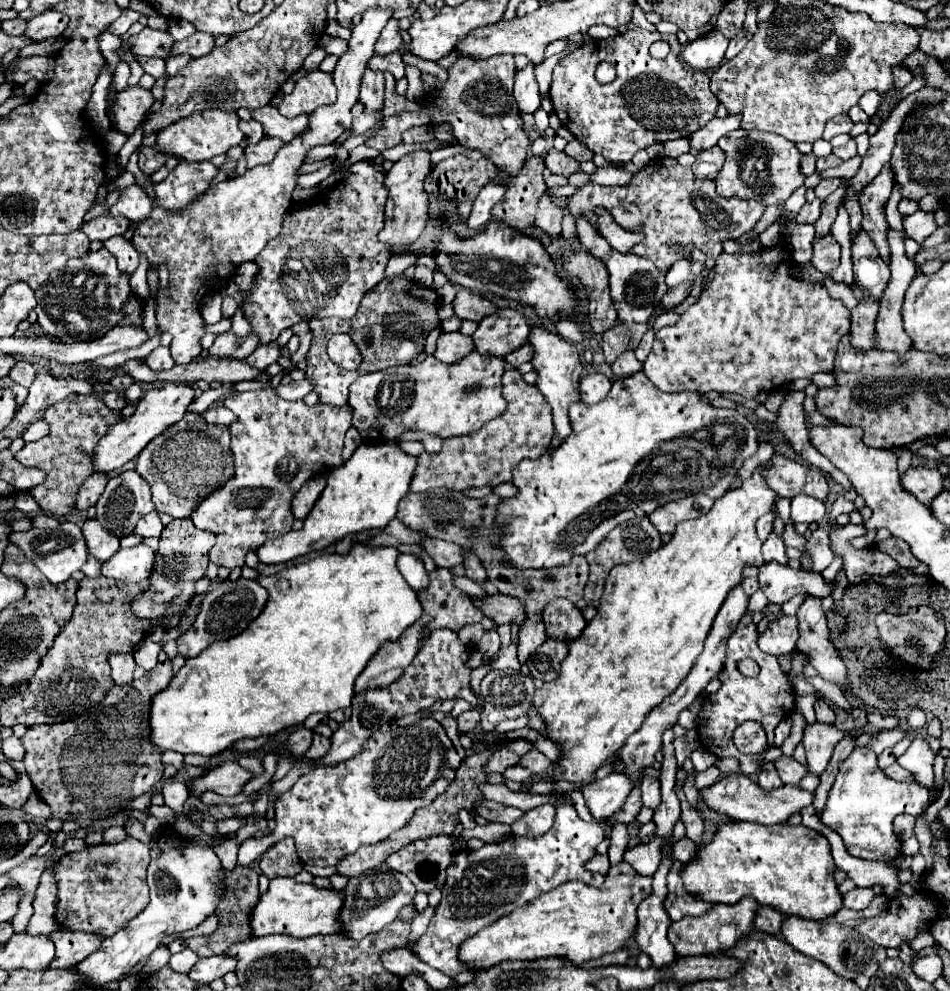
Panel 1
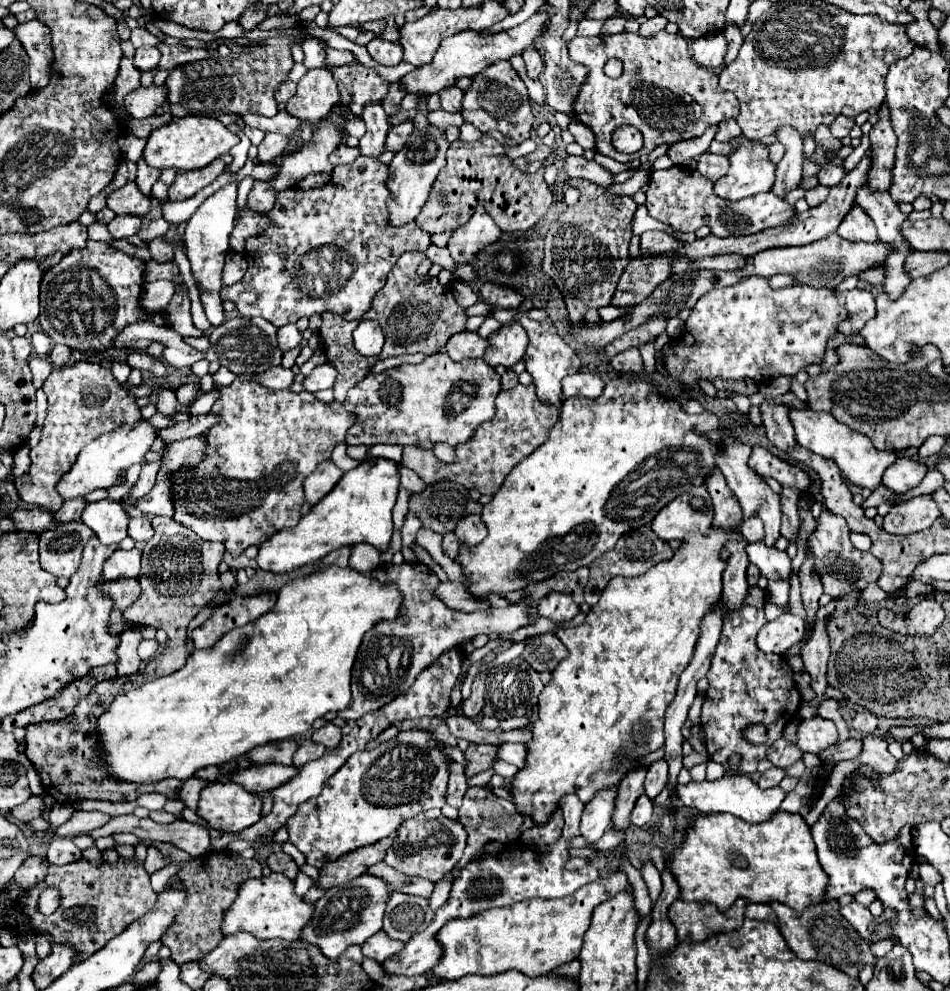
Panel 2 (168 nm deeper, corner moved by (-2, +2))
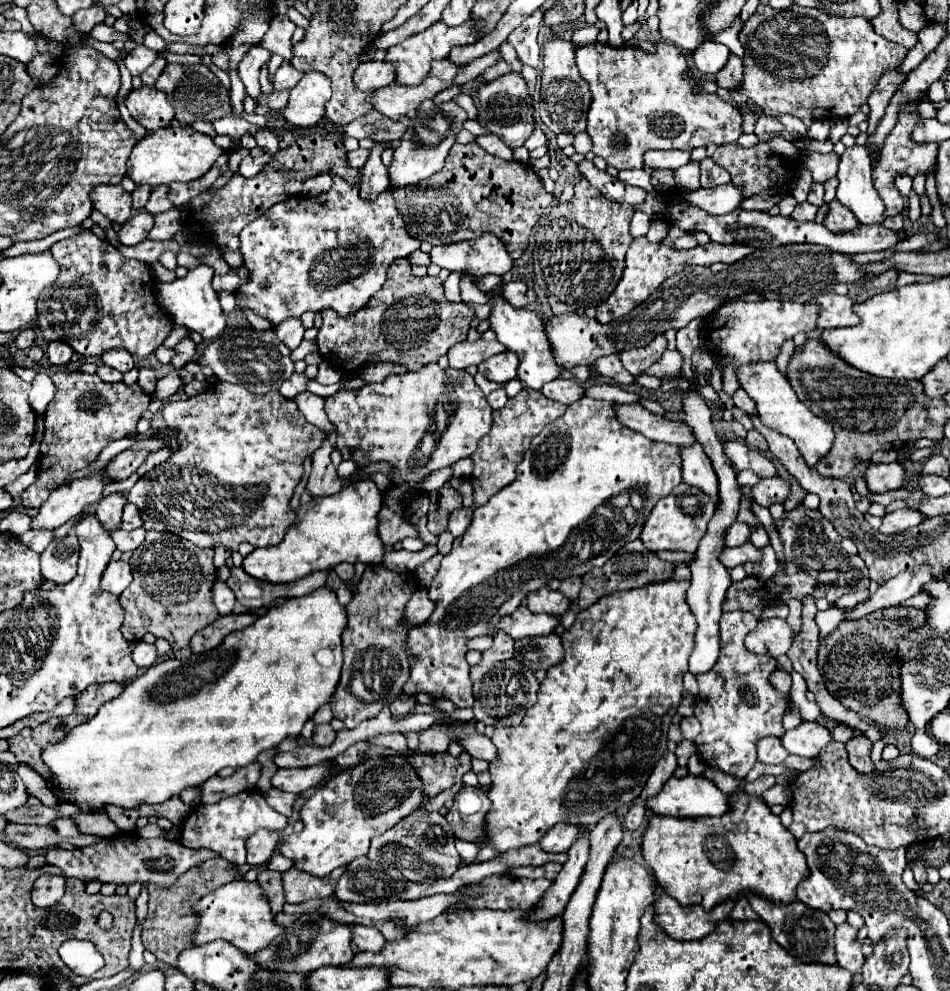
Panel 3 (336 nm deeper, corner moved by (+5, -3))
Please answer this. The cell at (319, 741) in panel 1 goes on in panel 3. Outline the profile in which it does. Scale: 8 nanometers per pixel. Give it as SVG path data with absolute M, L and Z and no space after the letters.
M320 724L314 728L314 736L312 736L312 742L316 746L330 746L336 738L336 732L330 724Z

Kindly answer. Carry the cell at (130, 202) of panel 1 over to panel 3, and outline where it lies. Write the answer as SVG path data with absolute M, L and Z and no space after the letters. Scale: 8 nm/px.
M112 184L96 186L90 192L90 202L92 202L94 210L104 214L112 222L124 224L132 216L130 192L126 192L120 184L118 186L112 186Z

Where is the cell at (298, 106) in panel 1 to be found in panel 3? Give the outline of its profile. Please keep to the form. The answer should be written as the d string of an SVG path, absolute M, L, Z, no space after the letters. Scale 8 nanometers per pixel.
M306 72L290 90L284 118L296 126L310 128L324 118L324 104L330 100L330 78L322 72Z

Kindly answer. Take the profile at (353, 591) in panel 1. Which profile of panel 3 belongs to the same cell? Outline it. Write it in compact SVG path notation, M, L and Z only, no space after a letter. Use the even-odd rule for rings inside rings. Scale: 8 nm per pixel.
M322 586L322 588L314 590L308 596L290 598L290 600L284 600L282 604L278 604L278 606L272 606L266 612L266 616L256 618L256 622L250 624L244 630L232 632L230 636L226 636L226 640L218 648L214 648L214 650L210 650L206 654L192 654L186 660L168 658L168 660L162 660L162 662L154 664L150 670L142 672L136 680L126 684L126 688L124 688L124 692L120 696L116 696L114 700L102 704L102 708L98 710L98 714L92 720L72 728L64 736L64 740L60 740L56 744L50 744L50 746L46 746L42 750L42 760L44 760L44 764L50 770L50 778L46 780L48 790L52 790L56 794L58 802L76 804L82 812L100 812L108 804L114 804L114 806L130 810L130 808L136 808L140 804L160 804L160 802L166 802L168 798L178 796L182 790L186 790L190 786L200 786L202 782L206 782L208 778L216 776L226 766L232 766L232 768L248 766L250 762L256 760L256 756L260 752L278 746L284 738L298 736L302 726L304 726L304 722L308 718L312 718L312 714L322 704L326 704L332 698L332 694L336 690L336 684L340 680L340 668L342 668L342 640L340 640L340 636L342 636L344 628L346 628L346 610L344 610L344 606L338 604L336 594L332 590ZM326 648L332 650L332 654L334 654L334 662L330 666L322 666L316 660L316 652L318 650L326 650Z

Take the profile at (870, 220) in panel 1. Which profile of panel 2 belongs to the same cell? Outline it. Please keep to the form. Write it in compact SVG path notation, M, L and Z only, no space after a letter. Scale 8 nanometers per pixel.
M885 103L879 107L879 123L873 125L869 139L871 139L869 187L873 187L873 191L887 191L889 183L893 183L893 159L897 137L889 123L889 109Z

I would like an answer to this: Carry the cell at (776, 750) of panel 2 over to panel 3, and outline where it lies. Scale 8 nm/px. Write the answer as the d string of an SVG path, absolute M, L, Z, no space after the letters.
M768 736L758 740L758 760L764 764L782 764L786 760L788 752L786 748L782 748L780 738L776 736Z

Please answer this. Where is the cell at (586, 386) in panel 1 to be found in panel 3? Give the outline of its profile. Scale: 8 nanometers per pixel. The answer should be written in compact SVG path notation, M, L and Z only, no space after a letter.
M556 378L552 382L548 382L542 388L542 394L550 400L556 400L560 404L574 404L576 400L580 400L584 396L584 388L576 382L576 380L568 380L568 378Z

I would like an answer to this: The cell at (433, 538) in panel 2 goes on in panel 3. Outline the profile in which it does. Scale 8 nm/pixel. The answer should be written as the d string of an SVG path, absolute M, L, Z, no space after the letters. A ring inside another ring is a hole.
M428 364L418 372L394 374L380 384L366 384L358 390L346 388L338 394L326 398L324 406L330 422L336 426L338 440L336 448L342 452L344 460L354 460L358 468L366 468L372 462L388 462L394 468L394 476L390 476L392 486L384 492L382 510L378 514L378 536L384 544L396 544L406 536L418 536L416 528L406 518L406 502L416 498L420 490L410 488L404 482L422 482L432 472L446 468L462 458L468 458L482 436L490 432L492 426L492 408L488 406L482 390L476 386L474 378L466 370L454 368L440 368L438 364ZM436 406L442 406L446 412L446 428L438 430L436 426Z

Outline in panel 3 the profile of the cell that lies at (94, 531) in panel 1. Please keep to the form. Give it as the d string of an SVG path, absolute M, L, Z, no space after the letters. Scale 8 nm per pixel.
M114 492L106 498L102 498L98 504L96 504L96 518L104 524L104 528L108 532L116 530L118 524L120 524L120 518L122 518L122 510L124 510L124 496L122 492Z

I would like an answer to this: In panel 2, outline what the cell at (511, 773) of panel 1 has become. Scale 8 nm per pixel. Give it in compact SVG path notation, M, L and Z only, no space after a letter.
M497 761L497 763L495 763L495 767L493 767L493 771L495 771L497 775L505 777L505 781L511 781L511 779L513 779L513 775L517 773L517 767L513 767L513 765L505 763L505 761Z

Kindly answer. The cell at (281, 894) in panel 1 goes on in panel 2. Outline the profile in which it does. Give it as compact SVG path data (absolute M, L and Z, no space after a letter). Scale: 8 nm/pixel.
M271 873L261 879L247 879L239 887L239 895L225 913L223 933L235 935L239 931L249 931L257 939L289 939L295 941L301 937L301 927L309 923L309 915L313 915L313 903L307 903L301 895L295 893L295 883L281 875Z

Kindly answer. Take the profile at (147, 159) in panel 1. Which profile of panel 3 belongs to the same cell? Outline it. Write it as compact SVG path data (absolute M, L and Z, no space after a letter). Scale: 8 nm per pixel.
M138 186L138 188L132 192L132 208L134 208L134 212L144 210L148 198L150 198L150 188L146 188L146 186Z

